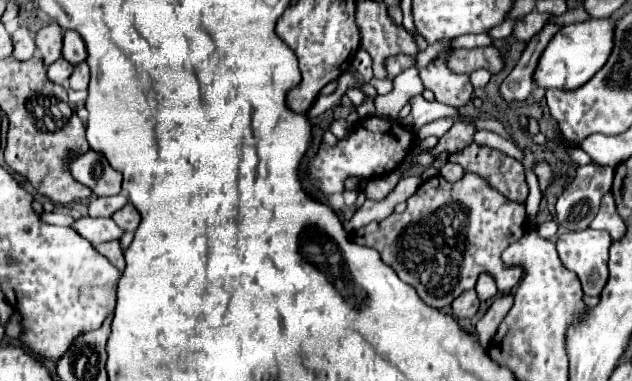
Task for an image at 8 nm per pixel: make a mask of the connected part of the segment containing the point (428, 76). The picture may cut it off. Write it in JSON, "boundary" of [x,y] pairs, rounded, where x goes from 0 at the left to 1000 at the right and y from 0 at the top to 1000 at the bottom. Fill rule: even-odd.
{"boundary":[[[703,126],[690,157],[684,157],[674,178],[668,178],[665,205],[671,215],[671,231],[684,236],[693,268],[709,273],[715,283],[731,283],[737,268],[744,268],[750,231],[737,194],[718,194],[706,178],[703,136],[709,131],[712,126]]]}

